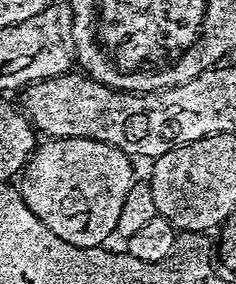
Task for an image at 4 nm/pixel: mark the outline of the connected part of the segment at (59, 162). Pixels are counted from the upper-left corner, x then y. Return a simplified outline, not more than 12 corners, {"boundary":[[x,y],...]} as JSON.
{"boundary":[[45,139],[21,197],[59,239],[96,249],[135,180],[102,141]]}

